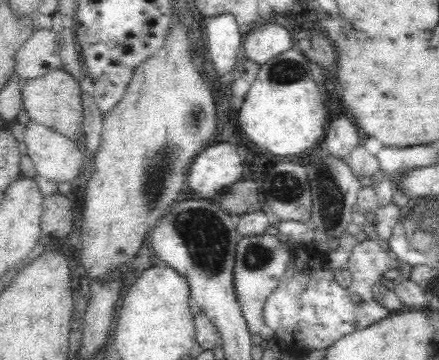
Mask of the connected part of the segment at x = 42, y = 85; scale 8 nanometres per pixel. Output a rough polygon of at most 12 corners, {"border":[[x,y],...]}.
{"border":[[60,68],[26,78],[33,121],[75,140],[83,131],[79,76]]}

